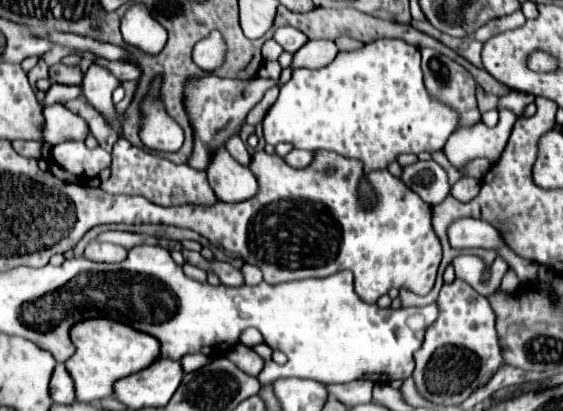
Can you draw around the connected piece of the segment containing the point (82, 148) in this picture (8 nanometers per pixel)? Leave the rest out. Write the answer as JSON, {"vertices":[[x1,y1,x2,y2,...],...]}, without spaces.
{"vertices":[[62,142,52,148,52,160,68,172,84,178,94,178,110,166,110,154,100,146,90,150,84,142]]}

